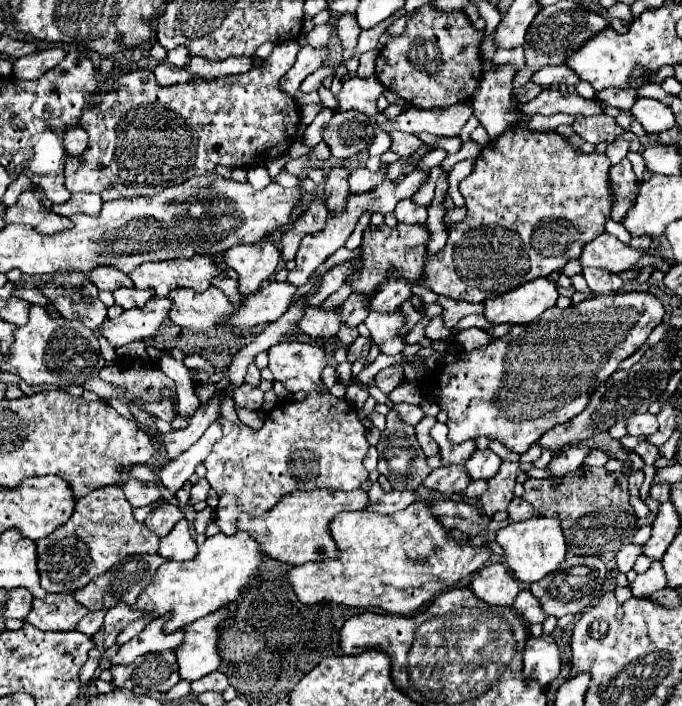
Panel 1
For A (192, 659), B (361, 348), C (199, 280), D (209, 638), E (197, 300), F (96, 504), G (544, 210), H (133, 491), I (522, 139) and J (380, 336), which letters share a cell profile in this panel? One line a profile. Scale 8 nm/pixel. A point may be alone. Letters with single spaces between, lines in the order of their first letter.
A D
B
C
E
F
G I
H
J

